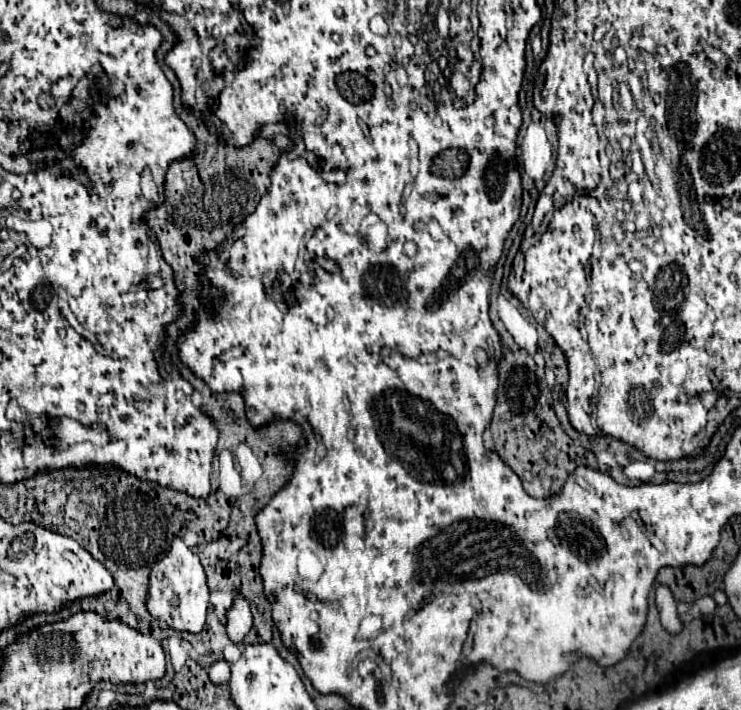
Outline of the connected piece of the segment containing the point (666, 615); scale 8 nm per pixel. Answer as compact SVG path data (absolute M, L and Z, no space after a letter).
M667 585L657 587L657 609L661 613L661 623L669 633L679 633L683 629L681 619L677 617L677 599L673 597Z

